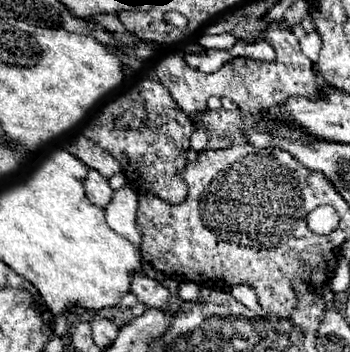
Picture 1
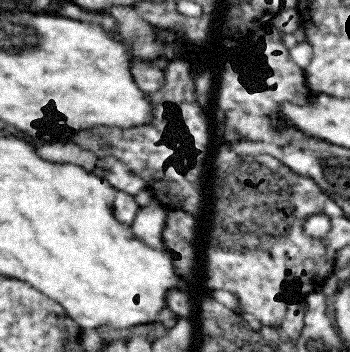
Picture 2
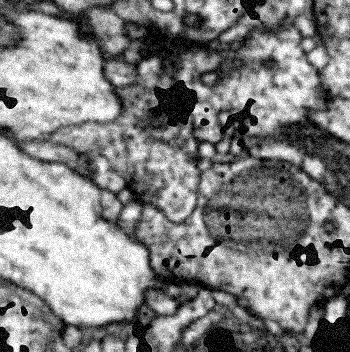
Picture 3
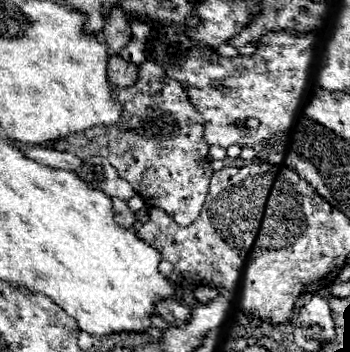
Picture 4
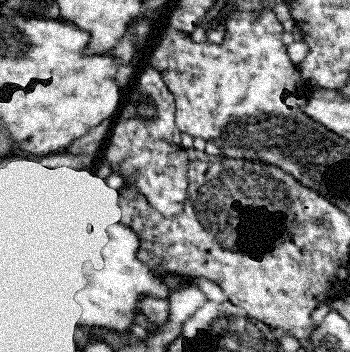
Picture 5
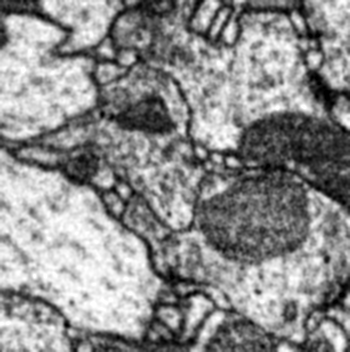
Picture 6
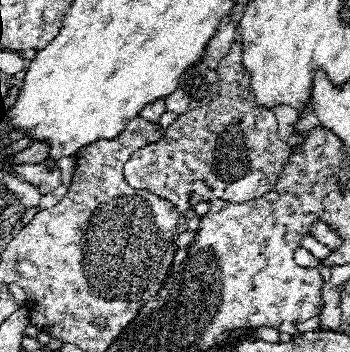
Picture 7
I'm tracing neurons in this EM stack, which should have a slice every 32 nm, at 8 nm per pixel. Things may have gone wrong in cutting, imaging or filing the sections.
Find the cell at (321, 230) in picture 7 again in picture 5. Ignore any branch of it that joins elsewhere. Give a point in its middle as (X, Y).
(189, 6)

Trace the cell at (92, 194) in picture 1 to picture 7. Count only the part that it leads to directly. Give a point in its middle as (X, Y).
(152, 112)

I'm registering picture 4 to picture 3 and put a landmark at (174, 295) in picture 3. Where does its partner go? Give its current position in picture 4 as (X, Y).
(185, 300)

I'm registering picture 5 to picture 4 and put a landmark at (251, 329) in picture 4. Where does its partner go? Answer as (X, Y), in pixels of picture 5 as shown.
(275, 340)

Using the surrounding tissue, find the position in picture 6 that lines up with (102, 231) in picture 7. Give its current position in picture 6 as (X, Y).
(242, 243)

